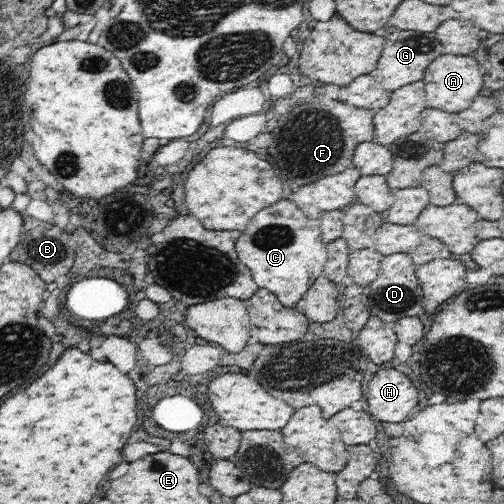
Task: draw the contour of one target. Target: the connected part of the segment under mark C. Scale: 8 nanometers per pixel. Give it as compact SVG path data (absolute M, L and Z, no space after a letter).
M289 198L260 210L250 226L241 231L235 242L238 259L250 269L259 289L268 289L286 307L294 308L304 293L323 274L329 260L327 245L323 241L317 221L308 218Z

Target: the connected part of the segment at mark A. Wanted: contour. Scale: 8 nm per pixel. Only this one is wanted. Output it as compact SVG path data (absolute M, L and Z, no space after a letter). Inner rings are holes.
M442 53L437 56L426 69L425 96L428 107L438 108L449 113L458 113L470 105L480 95L483 86L483 76L479 61L473 56Z

